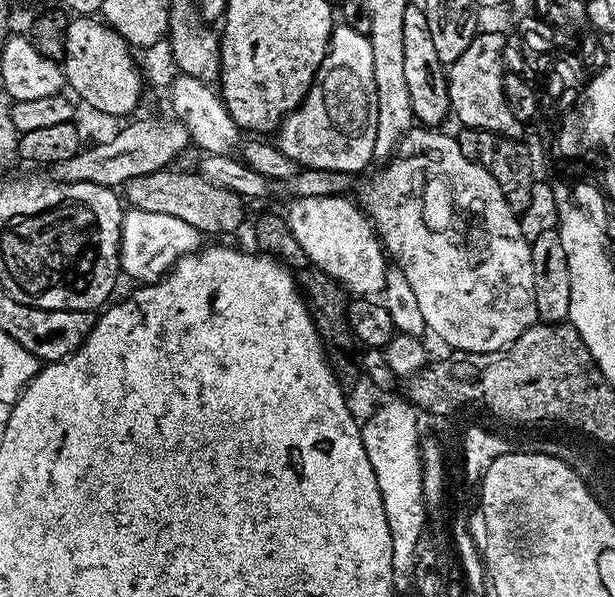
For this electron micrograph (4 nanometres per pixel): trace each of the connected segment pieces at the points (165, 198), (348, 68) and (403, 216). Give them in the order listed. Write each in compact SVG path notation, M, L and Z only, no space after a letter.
M161 170L138 178L130 178L123 185L122 196L131 207L150 210L154 214L174 214L182 222L190 222L201 234L232 232L244 220L244 204L240 193L214 180L207 180L199 171L172 172Z
M340 22L333 27L332 38L328 45L328 52L324 55L322 66L316 72L314 82L310 86L310 90L306 94L306 98L297 108L289 112L285 116L284 121L280 124L278 131L274 136L274 143L280 149L282 154L286 154L286 158L290 158L297 165L303 166L308 170L317 172L342 172L345 174L353 174L352 172L360 172L368 163L374 160L374 134L378 130L378 94L374 90L374 54L370 51L370 42L367 35L358 33L357 30L351 28L346 22Z
M424 126L413 127L411 132L405 132L396 145L395 155L387 161L386 166L364 188L362 207L372 221L376 235L386 249L387 255L394 261L395 267L406 274L406 282L410 282L410 290L418 298L418 306L422 310L424 327L429 333L433 332L449 349L458 352L493 352L510 346L532 324L537 323L538 317L534 306L534 266L532 265L532 246L522 234L520 217L513 212L511 206L502 198L502 190L498 190L498 182L481 164L466 158L458 146L455 135L440 132L444 130L429 130Z

